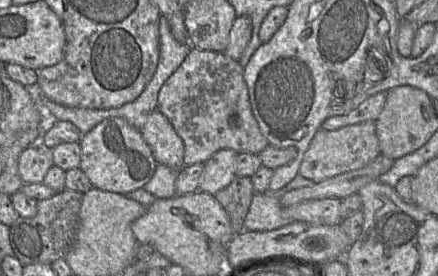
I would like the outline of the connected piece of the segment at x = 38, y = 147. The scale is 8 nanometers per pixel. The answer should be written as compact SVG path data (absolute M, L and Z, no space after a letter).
M41 143L27 147L20 155L18 169L24 184L43 183L54 165L52 149L44 149Z

